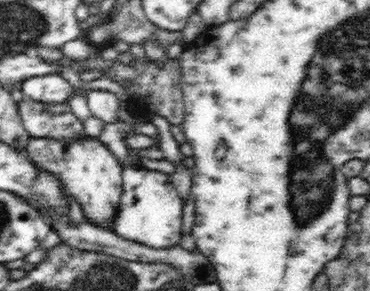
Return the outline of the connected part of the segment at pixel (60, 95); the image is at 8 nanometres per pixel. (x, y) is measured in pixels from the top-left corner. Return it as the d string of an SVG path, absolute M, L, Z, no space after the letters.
M58 73L27 78L22 81L21 87L25 97L55 106L68 102L67 99L74 90L73 86Z

